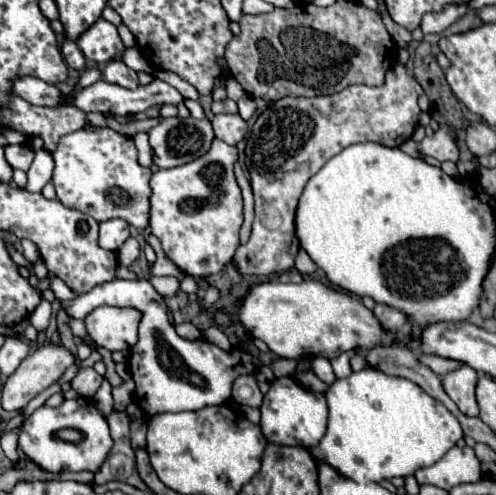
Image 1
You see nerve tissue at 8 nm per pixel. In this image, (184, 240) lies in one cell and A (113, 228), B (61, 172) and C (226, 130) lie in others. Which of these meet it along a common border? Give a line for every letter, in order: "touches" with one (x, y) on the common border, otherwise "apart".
A: apart
B: touches (148, 198)
C: touches (225, 142)

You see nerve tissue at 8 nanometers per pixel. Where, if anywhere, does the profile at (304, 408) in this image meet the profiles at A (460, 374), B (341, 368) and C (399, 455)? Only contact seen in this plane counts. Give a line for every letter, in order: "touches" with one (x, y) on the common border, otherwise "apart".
A: apart
B: apart
C: touches (327, 422)

